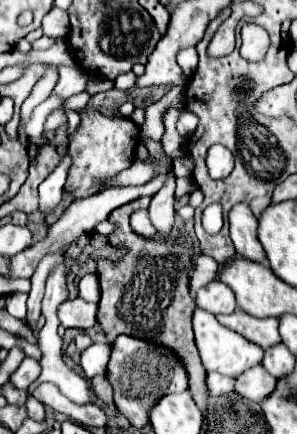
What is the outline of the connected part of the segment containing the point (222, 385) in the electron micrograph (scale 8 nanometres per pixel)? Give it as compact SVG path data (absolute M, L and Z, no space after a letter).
M208 373L208 389L210 395L228 395L234 391L234 379L224 377L220 373Z

